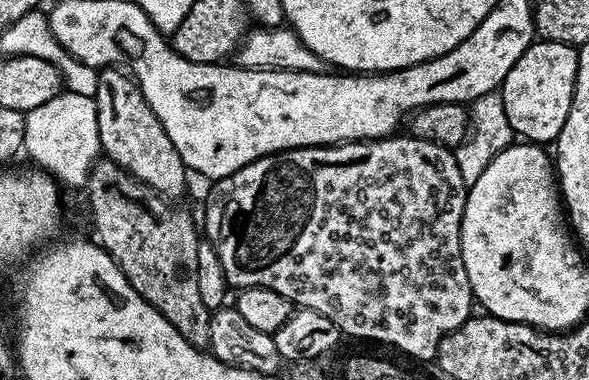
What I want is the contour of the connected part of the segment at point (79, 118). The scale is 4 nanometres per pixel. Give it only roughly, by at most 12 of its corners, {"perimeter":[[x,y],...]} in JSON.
{"perimeter":[[96,112],[28,114],[24,152],[84,186],[102,152]]}

